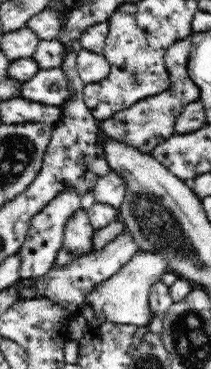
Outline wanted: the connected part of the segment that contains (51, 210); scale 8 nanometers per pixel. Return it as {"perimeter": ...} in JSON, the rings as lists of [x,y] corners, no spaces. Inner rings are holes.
{"perimeter":[[[64,188],[38,214],[34,215],[34,218],[31,220],[29,233],[26,235],[20,250],[22,264],[19,273],[21,278],[39,278],[53,268],[54,256],[56,256],[58,248],[63,247],[62,238],[66,222],[68,222],[70,214],[81,207],[80,197],[75,190]]]}

